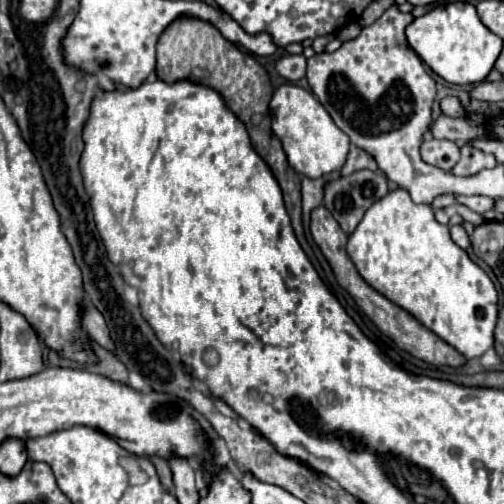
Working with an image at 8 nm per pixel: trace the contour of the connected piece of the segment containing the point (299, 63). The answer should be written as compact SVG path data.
M300 54L300 56L282 56L278 62L276 62L276 70L278 74L288 80L288 82L296 82L300 78L304 78L306 74L306 58Z

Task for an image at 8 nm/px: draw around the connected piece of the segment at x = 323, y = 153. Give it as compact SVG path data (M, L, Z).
M282 84L272 96L270 110L272 130L282 140L288 162L298 174L304 174L308 178L320 178L344 166L350 148L350 138L334 124L326 108L314 98L312 92L296 84Z

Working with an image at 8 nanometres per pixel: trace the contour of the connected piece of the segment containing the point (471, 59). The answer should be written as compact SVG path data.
M452 2L446 6L436 6L428 14L416 18L406 28L406 38L422 62L448 84L480 84L494 68L494 62L502 50L502 38L492 34L482 20L474 4Z

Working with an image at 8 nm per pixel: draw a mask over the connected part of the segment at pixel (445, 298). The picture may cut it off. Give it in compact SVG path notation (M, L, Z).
M404 188L388 192L366 210L362 222L350 234L346 250L360 276L374 290L410 312L418 322L456 348L464 358L478 358L494 346L494 328L498 320L498 292L494 282L478 264L468 258L466 250L454 244L448 226L436 222L430 204L412 202L408 190Z

